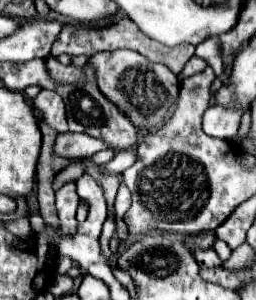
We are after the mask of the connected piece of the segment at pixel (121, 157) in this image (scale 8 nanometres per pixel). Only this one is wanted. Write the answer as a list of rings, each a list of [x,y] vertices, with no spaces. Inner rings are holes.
[[[125,149],[125,151],[117,151],[115,157],[113,157],[109,163],[99,165],[99,169],[101,169],[101,173],[111,171],[111,173],[119,173],[119,175],[121,175],[121,173],[123,173],[127,167],[131,167],[135,161],[137,161],[135,149]]]

